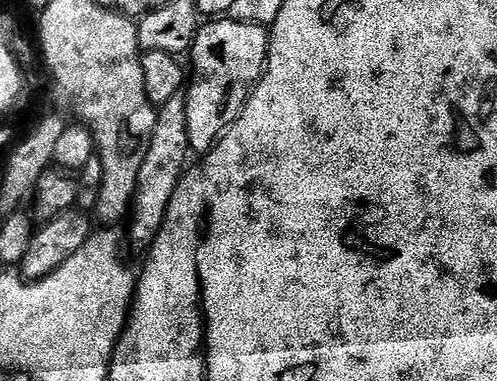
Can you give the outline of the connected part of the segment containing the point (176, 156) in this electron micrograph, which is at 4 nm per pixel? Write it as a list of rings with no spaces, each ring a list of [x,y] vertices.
[[[180,92],[157,109],[155,131],[151,131],[147,159],[143,159],[143,167],[139,170],[139,183],[135,183],[133,207],[127,221],[129,237],[135,244],[148,247],[159,235],[165,222],[167,207],[175,195],[175,187],[187,172],[185,160],[188,157],[191,157],[191,150],[187,135],[187,103],[185,93]]]

